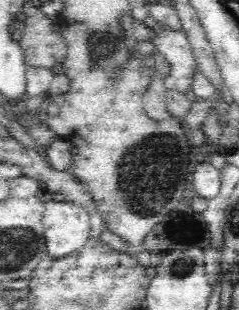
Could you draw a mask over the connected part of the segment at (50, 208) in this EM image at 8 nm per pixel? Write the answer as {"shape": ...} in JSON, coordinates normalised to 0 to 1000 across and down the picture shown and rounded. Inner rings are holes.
{"shape":[[[293,645],[188,655],[176,723],[213,839],[339,806],[381,768],[377,684]]]}

